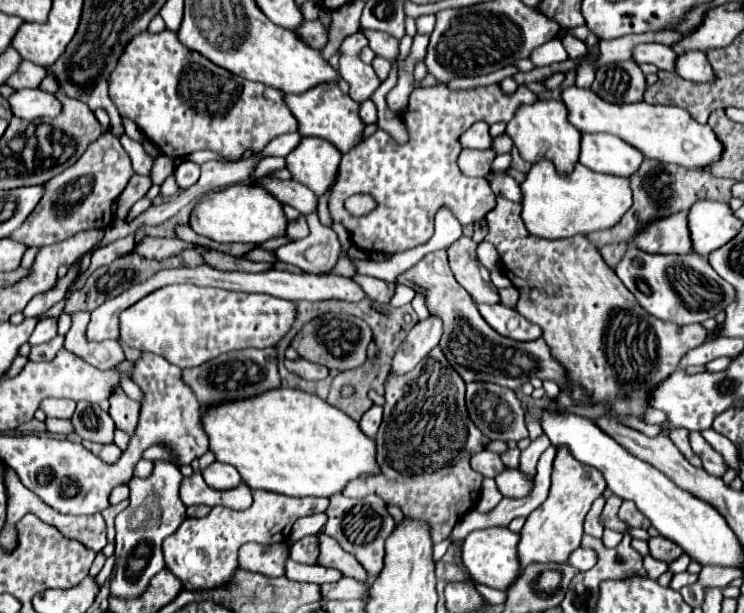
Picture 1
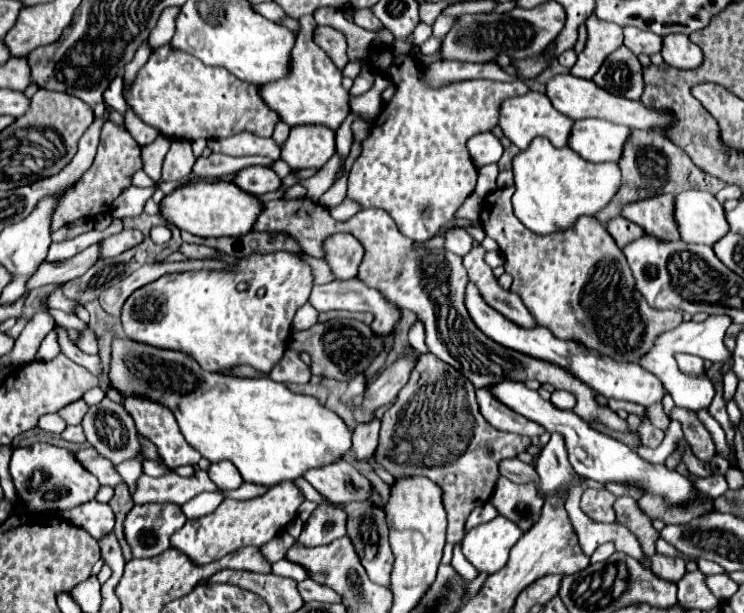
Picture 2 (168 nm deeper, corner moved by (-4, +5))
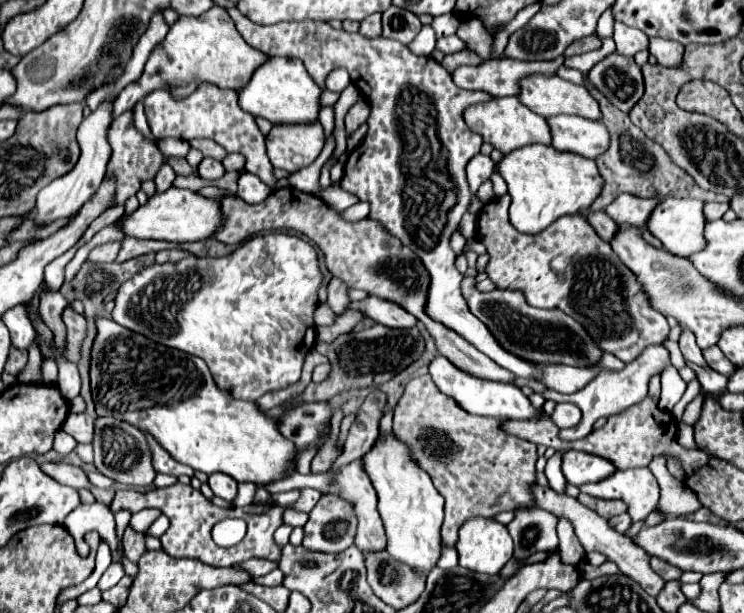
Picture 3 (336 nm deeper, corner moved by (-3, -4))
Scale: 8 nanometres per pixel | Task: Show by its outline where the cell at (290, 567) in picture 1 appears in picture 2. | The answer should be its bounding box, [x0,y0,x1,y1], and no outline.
[272,559,312,581]

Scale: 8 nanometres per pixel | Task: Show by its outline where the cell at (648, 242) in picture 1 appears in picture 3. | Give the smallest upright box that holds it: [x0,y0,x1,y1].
[605,194,659,226]

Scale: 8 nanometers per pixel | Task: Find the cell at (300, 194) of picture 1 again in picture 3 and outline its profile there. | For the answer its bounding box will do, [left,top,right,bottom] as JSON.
[239,172,271,204]

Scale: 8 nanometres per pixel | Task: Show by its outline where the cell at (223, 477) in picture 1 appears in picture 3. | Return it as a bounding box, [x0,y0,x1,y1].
[209,472,237,502]

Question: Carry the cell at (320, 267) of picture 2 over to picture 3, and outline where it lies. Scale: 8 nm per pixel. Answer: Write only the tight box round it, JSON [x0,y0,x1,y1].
[327,278,351,314]

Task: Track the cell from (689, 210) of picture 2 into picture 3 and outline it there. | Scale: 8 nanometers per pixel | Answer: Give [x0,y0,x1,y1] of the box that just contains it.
[647,198,705,256]

